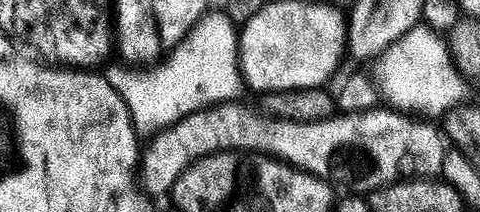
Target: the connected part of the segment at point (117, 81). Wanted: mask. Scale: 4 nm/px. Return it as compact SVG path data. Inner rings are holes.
M206 16L197 22L193 32L188 34L168 57L169 62L162 69L155 70L147 77L125 77L121 69L108 70L109 82L120 91L121 97L127 103L133 116L133 126L137 128L138 134L156 135L176 121L181 121L201 109L233 103L240 98L237 96L240 95L241 89L243 90L243 74L239 60L239 29L238 26L233 26L231 18Z

